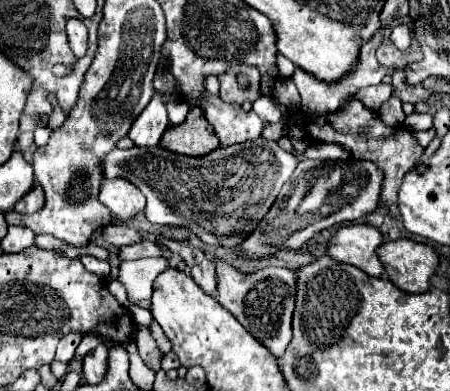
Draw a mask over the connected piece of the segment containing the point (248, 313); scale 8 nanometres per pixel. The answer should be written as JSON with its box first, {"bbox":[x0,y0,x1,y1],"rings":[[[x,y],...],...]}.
{"bbox":[215,260,297,358],"rings":[[[215,260],[217,268],[217,300],[223,308],[227,308],[241,326],[259,340],[275,358],[281,358],[291,342],[291,318],[295,308],[295,296],[297,296],[297,278],[295,272],[283,266],[271,266],[263,268],[255,274],[241,274],[233,266],[225,264],[223,260]]]}

